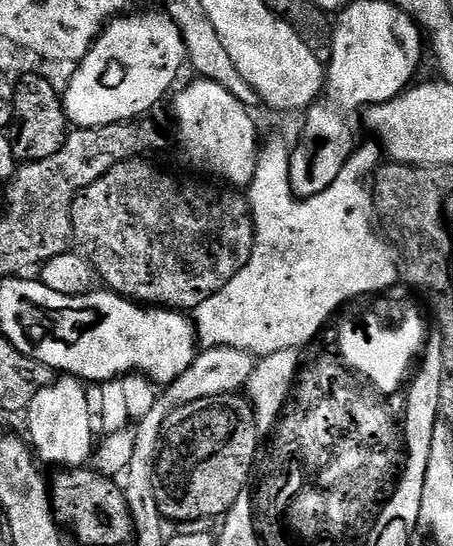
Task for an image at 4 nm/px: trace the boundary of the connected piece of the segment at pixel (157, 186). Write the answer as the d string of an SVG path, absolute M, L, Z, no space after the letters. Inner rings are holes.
M138 157L127 159L108 169L104 177L92 181L92 185L75 197L70 204L74 238L90 250L90 265L109 290L139 305L190 313L208 301L212 293L220 293L220 289L248 265L254 248L254 217L250 214L250 204L233 190L206 192L194 183L181 183L165 175L160 168L142 162L146 161Z

